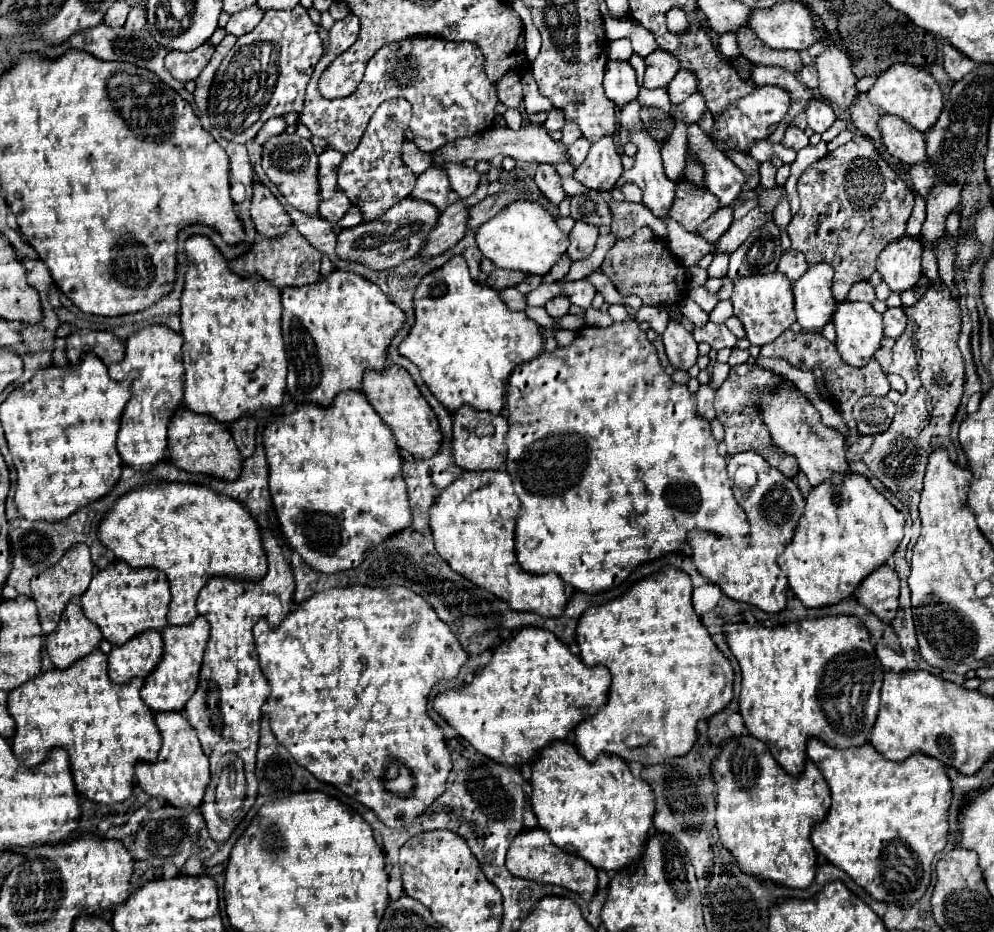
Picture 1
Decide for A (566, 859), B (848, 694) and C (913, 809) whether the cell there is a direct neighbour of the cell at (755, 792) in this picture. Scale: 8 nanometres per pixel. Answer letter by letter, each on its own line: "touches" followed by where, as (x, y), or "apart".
A: apart
B: touches (775, 759)
C: touches (830, 804)

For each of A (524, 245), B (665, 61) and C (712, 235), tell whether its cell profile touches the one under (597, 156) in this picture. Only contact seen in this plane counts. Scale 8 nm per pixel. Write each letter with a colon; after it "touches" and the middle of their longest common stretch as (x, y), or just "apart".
A: apart
B: apart
C: apart

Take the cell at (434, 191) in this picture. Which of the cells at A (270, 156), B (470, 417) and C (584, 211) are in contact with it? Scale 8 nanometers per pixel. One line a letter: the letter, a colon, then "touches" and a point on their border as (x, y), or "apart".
A: apart
B: apart
C: apart

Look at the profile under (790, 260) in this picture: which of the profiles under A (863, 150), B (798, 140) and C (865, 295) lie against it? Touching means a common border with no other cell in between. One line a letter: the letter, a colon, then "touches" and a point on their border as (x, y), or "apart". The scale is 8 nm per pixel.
A: touches (802, 255)
B: apart
C: apart

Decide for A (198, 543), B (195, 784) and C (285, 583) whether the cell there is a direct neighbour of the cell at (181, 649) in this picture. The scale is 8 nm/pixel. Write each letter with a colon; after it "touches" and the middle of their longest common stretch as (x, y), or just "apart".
A: touches (184, 625)
B: touches (169, 712)
C: touches (202, 660)

